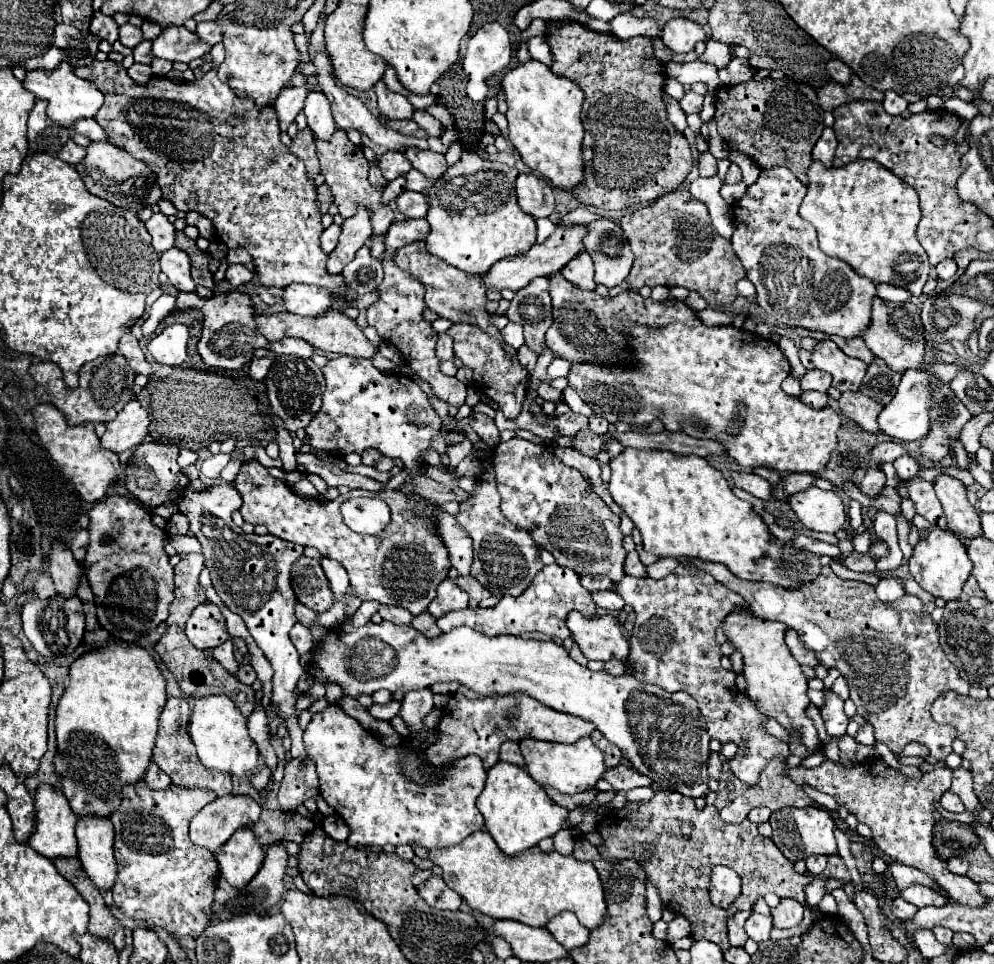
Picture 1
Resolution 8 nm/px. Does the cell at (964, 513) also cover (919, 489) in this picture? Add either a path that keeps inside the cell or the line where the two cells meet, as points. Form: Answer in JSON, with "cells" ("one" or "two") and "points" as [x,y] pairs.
{"cells":"two","points":[[934,484],[934,492],[936,493],[937,499],[940,501],[941,507],[943,508],[945,514],[947,529]]}

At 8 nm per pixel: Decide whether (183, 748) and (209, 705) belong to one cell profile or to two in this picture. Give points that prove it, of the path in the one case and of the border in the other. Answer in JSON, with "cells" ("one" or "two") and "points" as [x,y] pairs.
{"cells":"two","points":[[190,700],[191,714],[188,734],[196,747],[200,762],[206,768],[227,772],[231,775]]}

